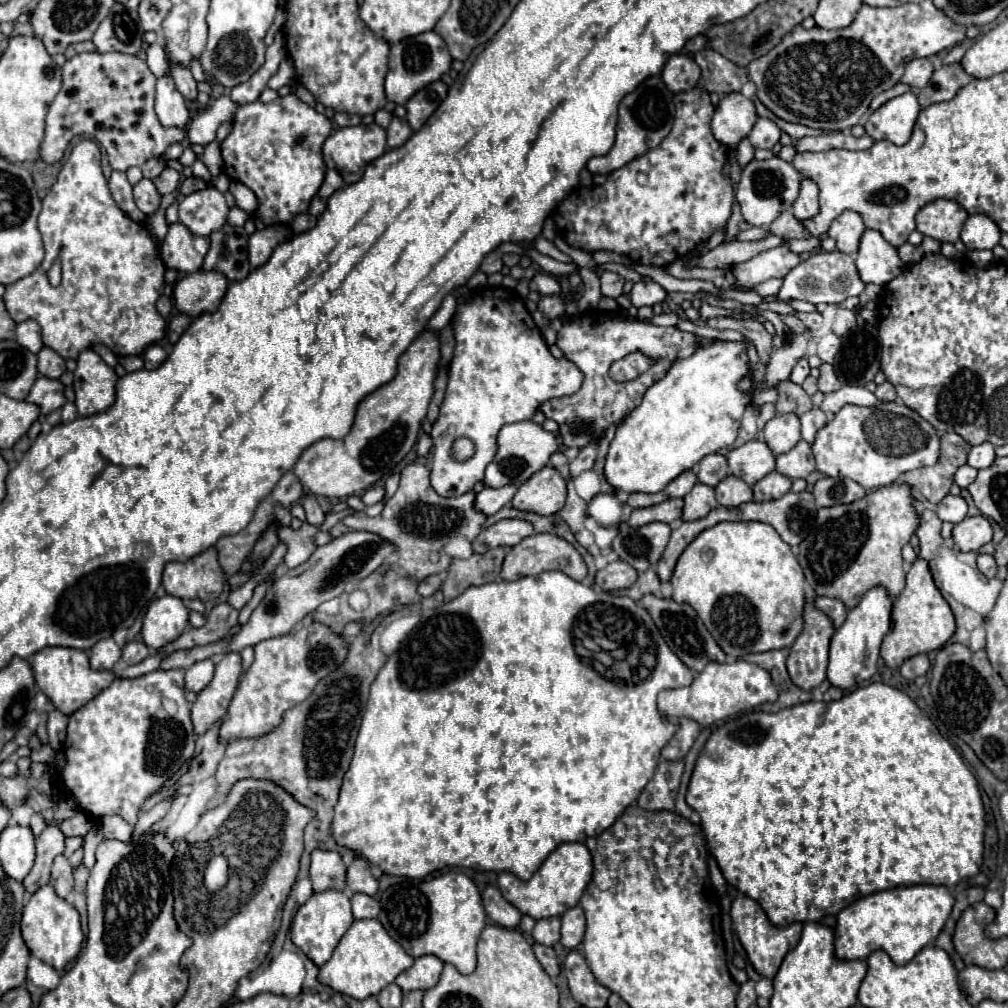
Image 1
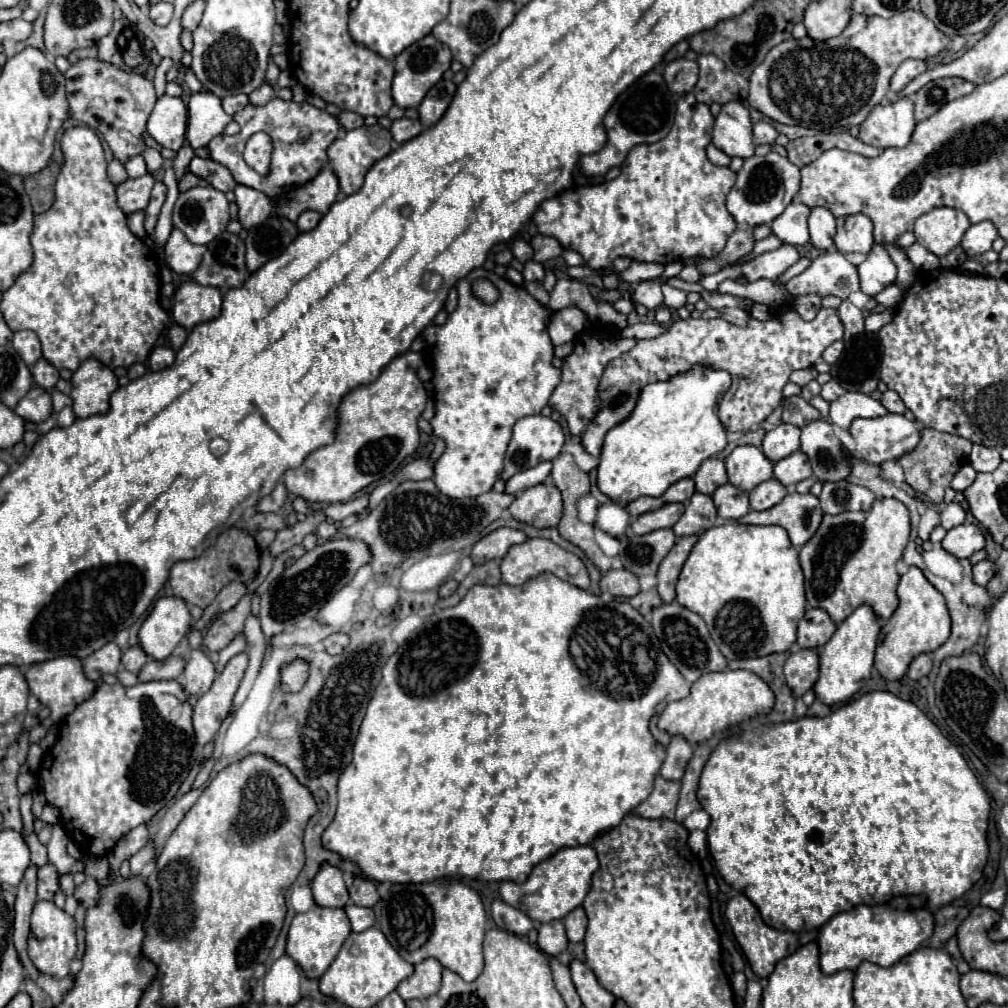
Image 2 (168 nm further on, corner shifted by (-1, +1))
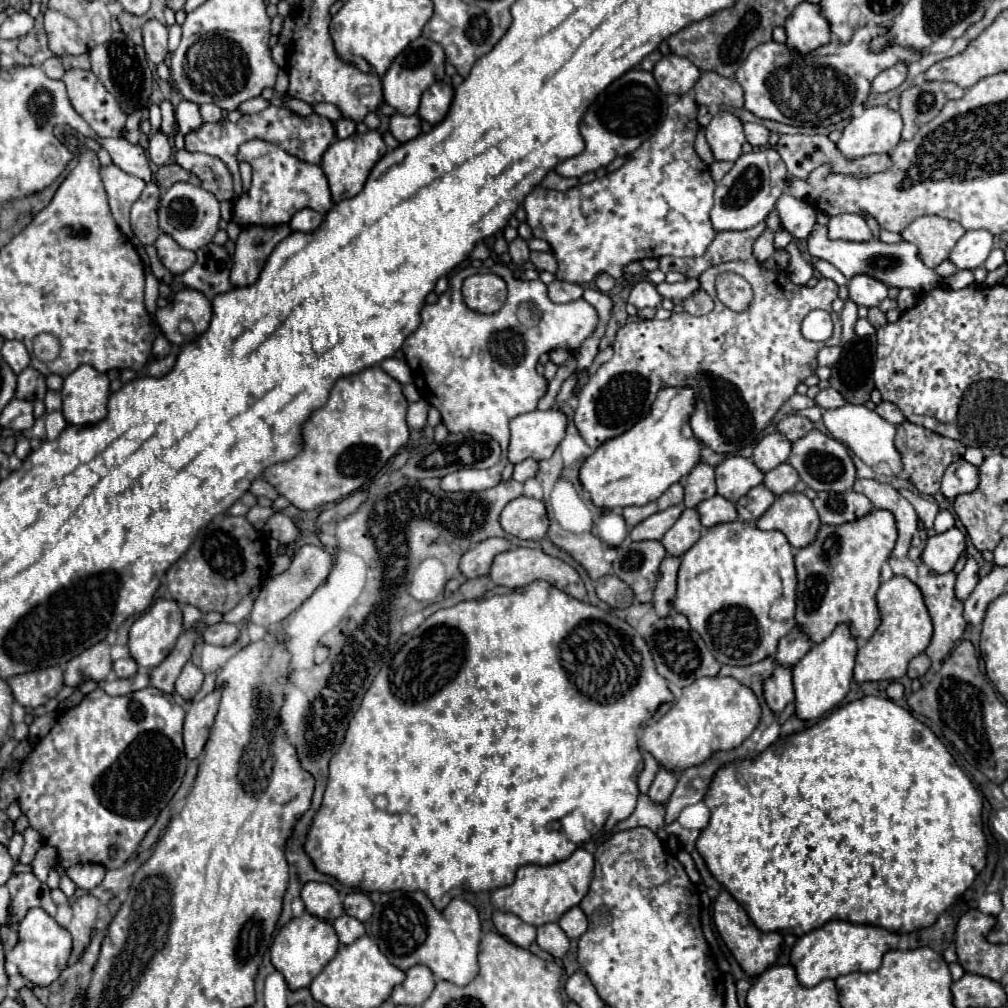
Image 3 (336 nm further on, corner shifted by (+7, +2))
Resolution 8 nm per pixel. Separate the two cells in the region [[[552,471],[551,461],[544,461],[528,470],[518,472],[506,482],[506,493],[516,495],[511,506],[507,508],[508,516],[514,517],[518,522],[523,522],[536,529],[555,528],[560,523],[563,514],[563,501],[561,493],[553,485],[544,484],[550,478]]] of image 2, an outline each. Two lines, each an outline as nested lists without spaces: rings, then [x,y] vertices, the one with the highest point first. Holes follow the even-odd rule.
[[[544,461],[528,470],[518,472],[506,482],[506,493],[518,495],[520,491],[527,490],[538,484],[542,484],[550,478],[552,471],[551,461]]]
[[[544,483],[520,491],[507,508],[507,514],[536,529],[555,528],[563,514],[561,493]]]

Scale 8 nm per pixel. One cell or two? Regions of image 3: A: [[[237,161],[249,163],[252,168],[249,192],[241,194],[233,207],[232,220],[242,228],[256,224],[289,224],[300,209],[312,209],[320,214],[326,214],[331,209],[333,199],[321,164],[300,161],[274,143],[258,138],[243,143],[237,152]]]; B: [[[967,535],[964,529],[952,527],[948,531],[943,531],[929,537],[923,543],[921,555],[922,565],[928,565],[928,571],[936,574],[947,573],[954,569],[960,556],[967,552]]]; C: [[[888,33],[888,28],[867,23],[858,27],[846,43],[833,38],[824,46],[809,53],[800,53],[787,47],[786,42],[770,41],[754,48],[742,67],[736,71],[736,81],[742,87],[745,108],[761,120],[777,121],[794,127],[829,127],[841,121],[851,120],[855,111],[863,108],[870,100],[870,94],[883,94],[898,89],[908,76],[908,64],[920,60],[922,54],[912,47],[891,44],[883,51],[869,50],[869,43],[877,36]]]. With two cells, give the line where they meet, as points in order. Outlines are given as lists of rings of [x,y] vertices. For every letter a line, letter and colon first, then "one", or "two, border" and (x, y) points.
A: one
B: one
C: two, border (907, 64), (898, 61), (882, 70), (871, 81), (870, 90), (872, 92)

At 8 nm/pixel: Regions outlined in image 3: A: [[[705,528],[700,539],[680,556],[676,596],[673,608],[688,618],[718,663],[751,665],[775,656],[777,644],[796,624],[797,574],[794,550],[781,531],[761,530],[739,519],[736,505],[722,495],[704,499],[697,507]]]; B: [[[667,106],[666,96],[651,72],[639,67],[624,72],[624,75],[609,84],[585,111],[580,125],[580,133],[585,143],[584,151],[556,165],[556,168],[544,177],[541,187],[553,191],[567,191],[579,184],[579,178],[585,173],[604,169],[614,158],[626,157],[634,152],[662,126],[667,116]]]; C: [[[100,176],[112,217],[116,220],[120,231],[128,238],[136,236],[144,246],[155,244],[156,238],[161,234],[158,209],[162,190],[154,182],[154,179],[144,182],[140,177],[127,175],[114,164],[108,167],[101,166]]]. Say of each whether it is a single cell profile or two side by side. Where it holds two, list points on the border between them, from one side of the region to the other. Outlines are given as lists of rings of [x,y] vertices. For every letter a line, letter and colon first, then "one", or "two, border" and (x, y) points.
A: two, border (738, 519), (718, 522), (705, 528)
B: two, border (553, 170), (563, 176), (578, 178)
C: two, border (147, 182), (131, 205), (130, 230), (133, 234)

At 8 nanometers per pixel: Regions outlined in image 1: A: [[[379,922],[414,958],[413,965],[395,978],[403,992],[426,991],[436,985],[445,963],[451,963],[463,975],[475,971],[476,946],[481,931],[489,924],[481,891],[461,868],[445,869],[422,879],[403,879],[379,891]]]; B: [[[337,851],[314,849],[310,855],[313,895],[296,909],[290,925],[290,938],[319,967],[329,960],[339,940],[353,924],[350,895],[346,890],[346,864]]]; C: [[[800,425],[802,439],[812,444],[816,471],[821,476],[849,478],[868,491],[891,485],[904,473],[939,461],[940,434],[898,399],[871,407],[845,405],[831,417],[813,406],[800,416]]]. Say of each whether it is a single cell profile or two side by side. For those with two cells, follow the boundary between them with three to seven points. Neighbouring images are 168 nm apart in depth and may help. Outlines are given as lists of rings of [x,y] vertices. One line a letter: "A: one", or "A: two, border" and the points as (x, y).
A: two, border (414, 958), (422, 954), (435, 954), (444, 963)
B: two, border (345, 890), (326, 888), (319, 892), (313, 892)
C: two, border (829, 416), (816, 431), (812, 444)

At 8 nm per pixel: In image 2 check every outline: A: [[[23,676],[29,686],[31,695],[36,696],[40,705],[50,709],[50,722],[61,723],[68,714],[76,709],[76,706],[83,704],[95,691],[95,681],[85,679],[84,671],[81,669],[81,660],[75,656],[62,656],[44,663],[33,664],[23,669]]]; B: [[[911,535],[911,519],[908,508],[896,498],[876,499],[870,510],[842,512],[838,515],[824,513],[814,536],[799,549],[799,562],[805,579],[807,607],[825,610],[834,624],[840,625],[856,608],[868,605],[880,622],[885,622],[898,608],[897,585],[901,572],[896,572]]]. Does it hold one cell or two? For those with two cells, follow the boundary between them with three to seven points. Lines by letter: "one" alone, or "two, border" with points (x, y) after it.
A: one
B: one

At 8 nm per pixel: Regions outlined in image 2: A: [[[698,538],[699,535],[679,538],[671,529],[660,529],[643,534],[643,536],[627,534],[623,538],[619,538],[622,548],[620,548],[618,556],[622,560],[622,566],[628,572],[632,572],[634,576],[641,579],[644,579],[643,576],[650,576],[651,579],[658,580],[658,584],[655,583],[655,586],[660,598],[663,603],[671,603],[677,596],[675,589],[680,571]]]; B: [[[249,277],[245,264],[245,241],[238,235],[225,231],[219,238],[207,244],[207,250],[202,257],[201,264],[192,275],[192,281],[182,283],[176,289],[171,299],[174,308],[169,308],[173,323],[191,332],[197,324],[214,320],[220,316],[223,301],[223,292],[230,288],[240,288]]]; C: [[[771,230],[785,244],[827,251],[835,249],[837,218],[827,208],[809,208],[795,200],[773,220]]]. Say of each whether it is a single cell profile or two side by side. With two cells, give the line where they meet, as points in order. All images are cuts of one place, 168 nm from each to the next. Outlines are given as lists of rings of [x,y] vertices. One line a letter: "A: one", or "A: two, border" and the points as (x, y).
A: two, border (677, 537), (661, 560), (654, 578)
B: two, border (192, 280), (203, 285), (217, 287), (222, 292)
C: two, border (811, 208), (807, 218), (809, 245)

